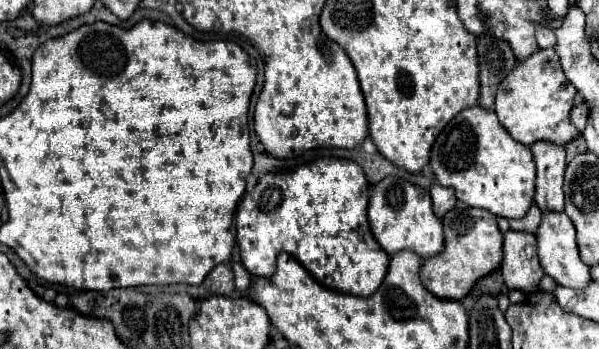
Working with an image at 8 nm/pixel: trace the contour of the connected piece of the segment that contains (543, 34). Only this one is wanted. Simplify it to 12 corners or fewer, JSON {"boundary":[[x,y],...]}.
{"boundary":[[535,24],[539,48],[553,46],[553,32],[543,24]]}

